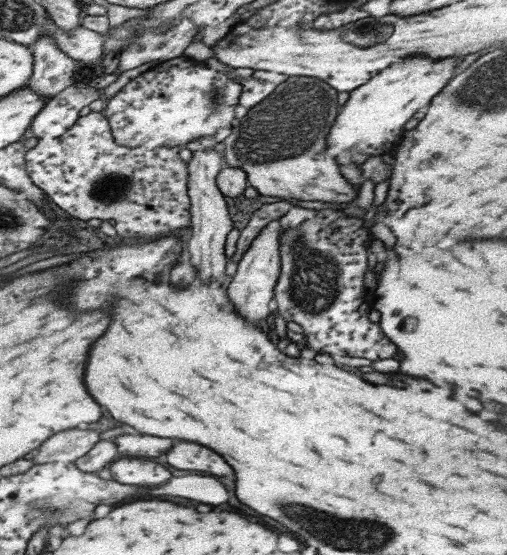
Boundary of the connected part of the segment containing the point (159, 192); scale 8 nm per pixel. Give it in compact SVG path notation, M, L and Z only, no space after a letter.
M103 111L93 112L77 119L77 122L59 138L40 138L34 148L26 152L27 172L35 186L51 198L65 212L79 220L114 220L119 236L141 238L149 241L179 234L191 224L190 198L188 195L188 168L179 157L179 149L149 145L135 148L119 146L113 138L110 124Z

